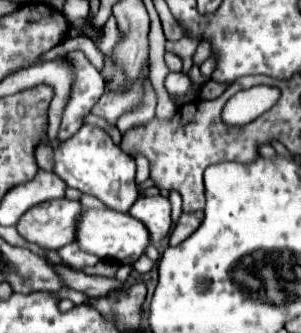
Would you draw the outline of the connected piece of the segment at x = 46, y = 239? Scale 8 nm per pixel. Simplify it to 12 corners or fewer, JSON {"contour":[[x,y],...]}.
{"contour":[[58,198],[30,208],[16,230],[42,248],[76,240],[82,204]]}

